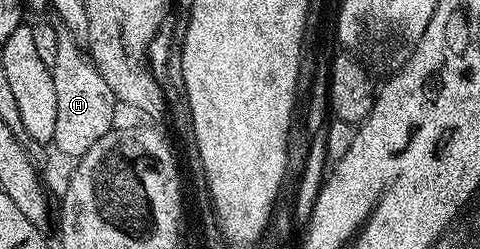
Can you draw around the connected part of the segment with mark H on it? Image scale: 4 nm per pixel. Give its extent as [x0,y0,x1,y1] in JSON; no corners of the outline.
[50,32,116,159]

